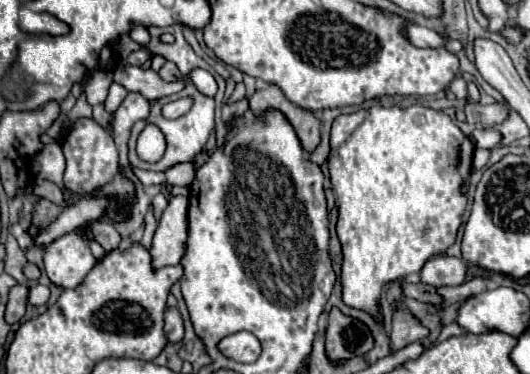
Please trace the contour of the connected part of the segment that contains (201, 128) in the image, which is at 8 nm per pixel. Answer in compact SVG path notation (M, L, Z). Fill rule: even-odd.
M187 84L187 86L183 88L183 92L179 92L179 94L171 94L171 96L165 96L165 98L155 100L147 122L153 122L153 124L157 124L157 126L163 130L165 140L167 140L167 152L165 152L163 160L159 160L157 164L145 164L143 160L139 160L139 156L135 154L135 138L139 136L139 132L141 132L141 130L145 128L145 124L147 124L145 120L139 120L139 122L133 124L131 136L129 136L129 162L131 162L133 166L137 166L137 168L143 168L143 170L161 172L161 170L167 170L169 166L173 166L173 164L177 164L177 162L187 162L187 160L191 160L191 158L205 146L207 138L211 136L211 132L213 132L213 128L215 128L215 118L213 118L213 114L215 114L215 102L213 102L213 98L201 94L193 84ZM181 96L195 96L195 106L193 106L185 116L181 116L181 118L177 118L177 120L167 120L167 118L163 118L163 116L161 116L161 106L163 106L165 102L177 100L177 98L181 98Z

